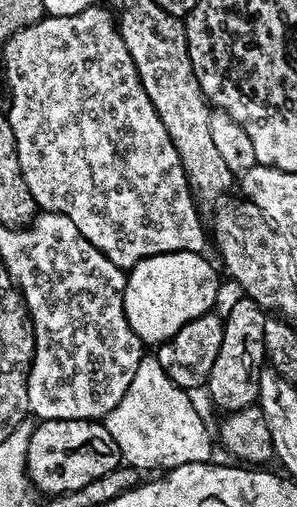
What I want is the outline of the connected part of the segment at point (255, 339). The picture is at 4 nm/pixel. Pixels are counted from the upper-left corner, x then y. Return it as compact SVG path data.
M244 295L230 310L230 314L224 317L224 329L222 330L222 346L218 349L218 359L214 361L214 367L210 370L210 378L206 385L206 392L212 395L212 400L221 408L221 413L237 412L243 408L253 407L259 401L258 380L260 369L265 367L264 355L264 321L266 313L259 308L249 296Z

